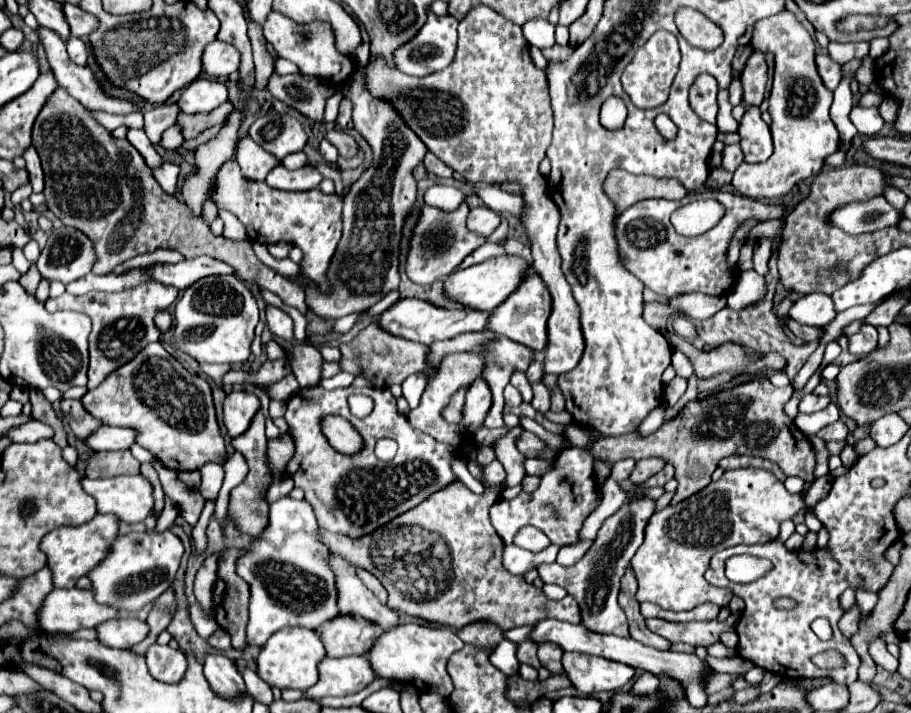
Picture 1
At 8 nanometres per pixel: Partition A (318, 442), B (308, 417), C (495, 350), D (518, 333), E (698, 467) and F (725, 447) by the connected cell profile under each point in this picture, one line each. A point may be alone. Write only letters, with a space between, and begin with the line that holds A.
A B
C
D
E F

